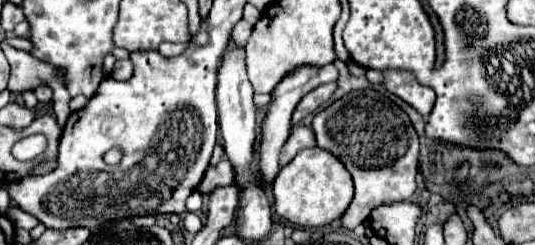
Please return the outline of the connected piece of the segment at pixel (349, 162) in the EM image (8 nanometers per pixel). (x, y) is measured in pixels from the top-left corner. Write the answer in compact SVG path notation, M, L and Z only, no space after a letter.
M374 89L346 93L314 117L312 129L318 147L338 157L354 179L356 195L342 217L344 227L354 229L362 219L368 219L372 209L392 201L408 201L416 191L418 135L408 115L382 93Z

